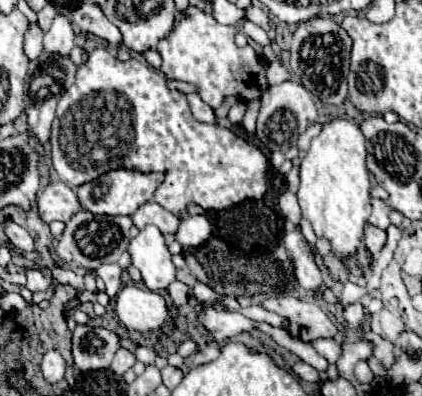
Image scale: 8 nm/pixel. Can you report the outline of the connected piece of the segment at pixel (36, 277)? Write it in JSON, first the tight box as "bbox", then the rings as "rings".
{"bbox":[27,270,49,292],"rings":[[[27,270],[27,284],[31,292],[45,292],[49,288],[49,280],[41,274],[41,270]]]}

